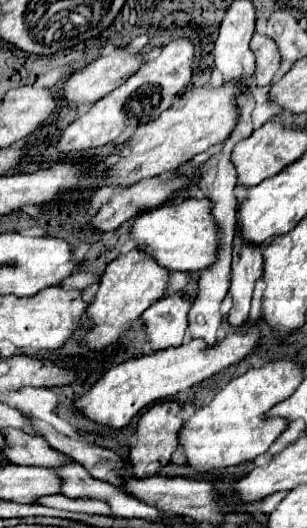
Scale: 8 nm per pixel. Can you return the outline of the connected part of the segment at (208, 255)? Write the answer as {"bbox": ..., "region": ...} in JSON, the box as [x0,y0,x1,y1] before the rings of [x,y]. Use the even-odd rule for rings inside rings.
{"bbox":[131,199,217,271],"region":[[[183,199],[141,213],[131,227],[131,239],[139,251],[169,271],[201,271],[211,265],[213,251],[217,253],[217,227],[209,217],[209,201],[205,199]]]}

